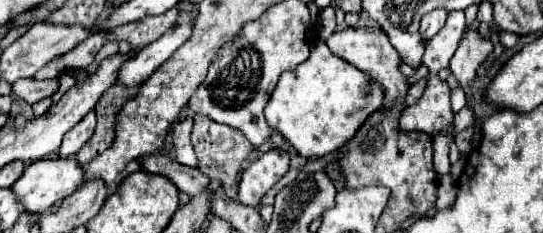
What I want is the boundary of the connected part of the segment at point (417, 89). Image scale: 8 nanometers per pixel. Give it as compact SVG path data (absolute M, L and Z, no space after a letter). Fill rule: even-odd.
M428 77L422 78L408 90L405 105L410 106L415 104L422 96L424 89L428 83Z

